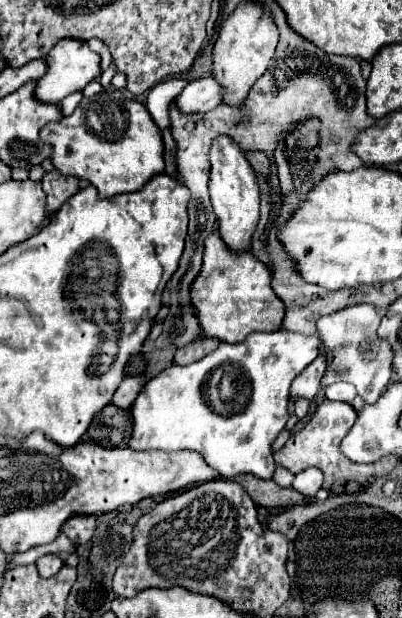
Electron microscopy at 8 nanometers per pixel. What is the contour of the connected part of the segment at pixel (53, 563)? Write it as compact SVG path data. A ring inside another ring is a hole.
M45 555L41 557L41 561L37 561L37 569L43 579L53 577L61 567L63 567L63 559L59 555Z

